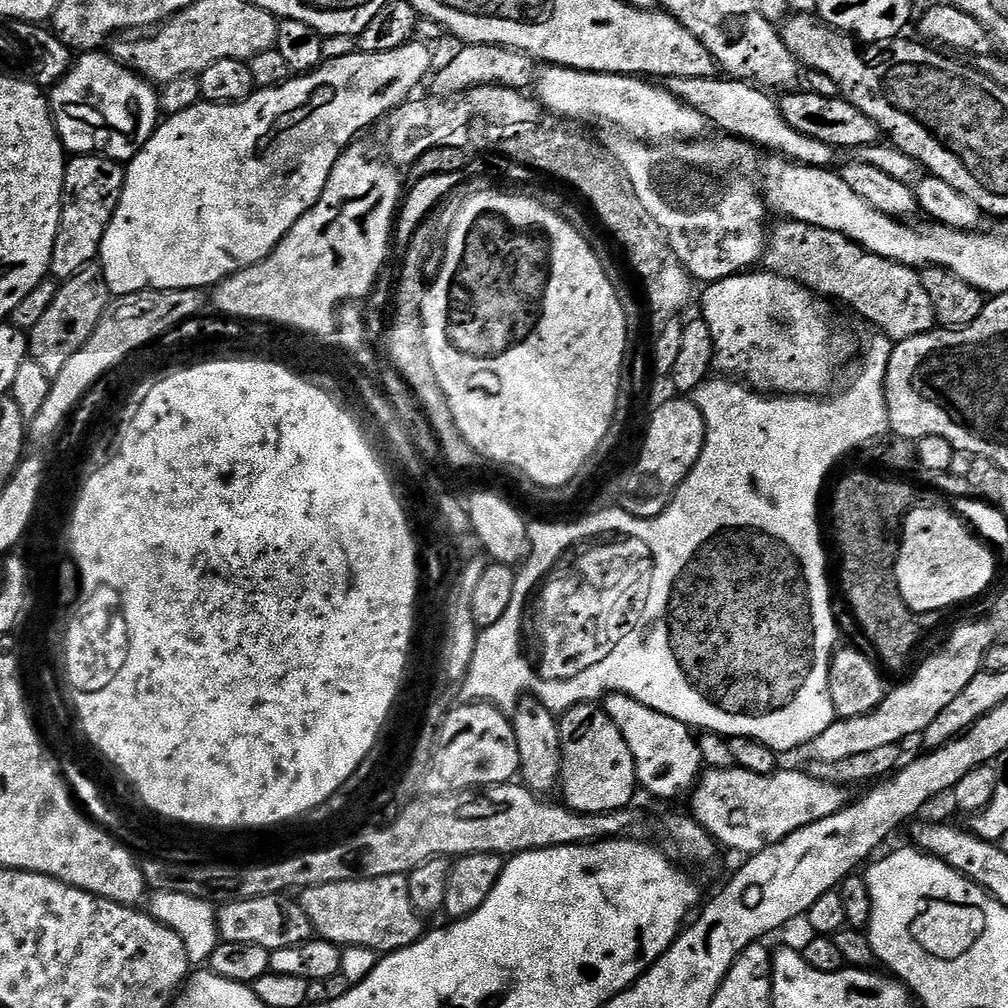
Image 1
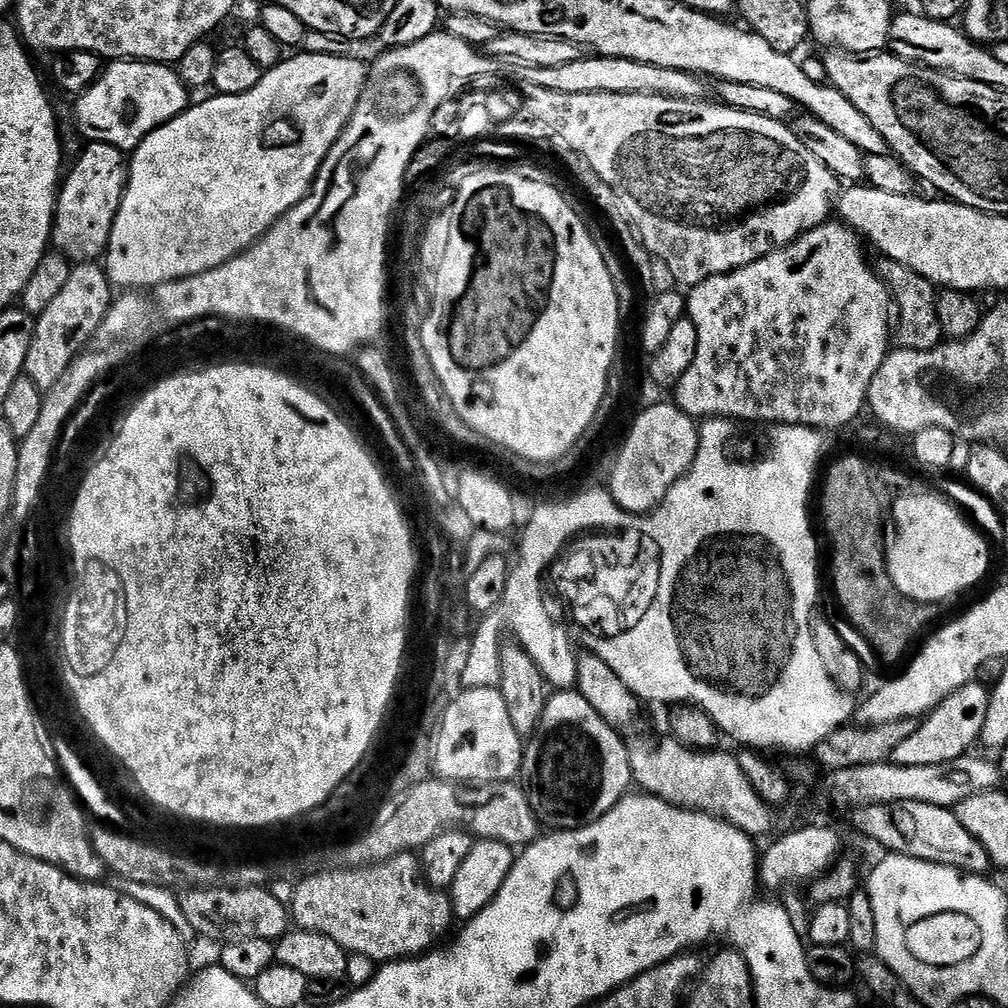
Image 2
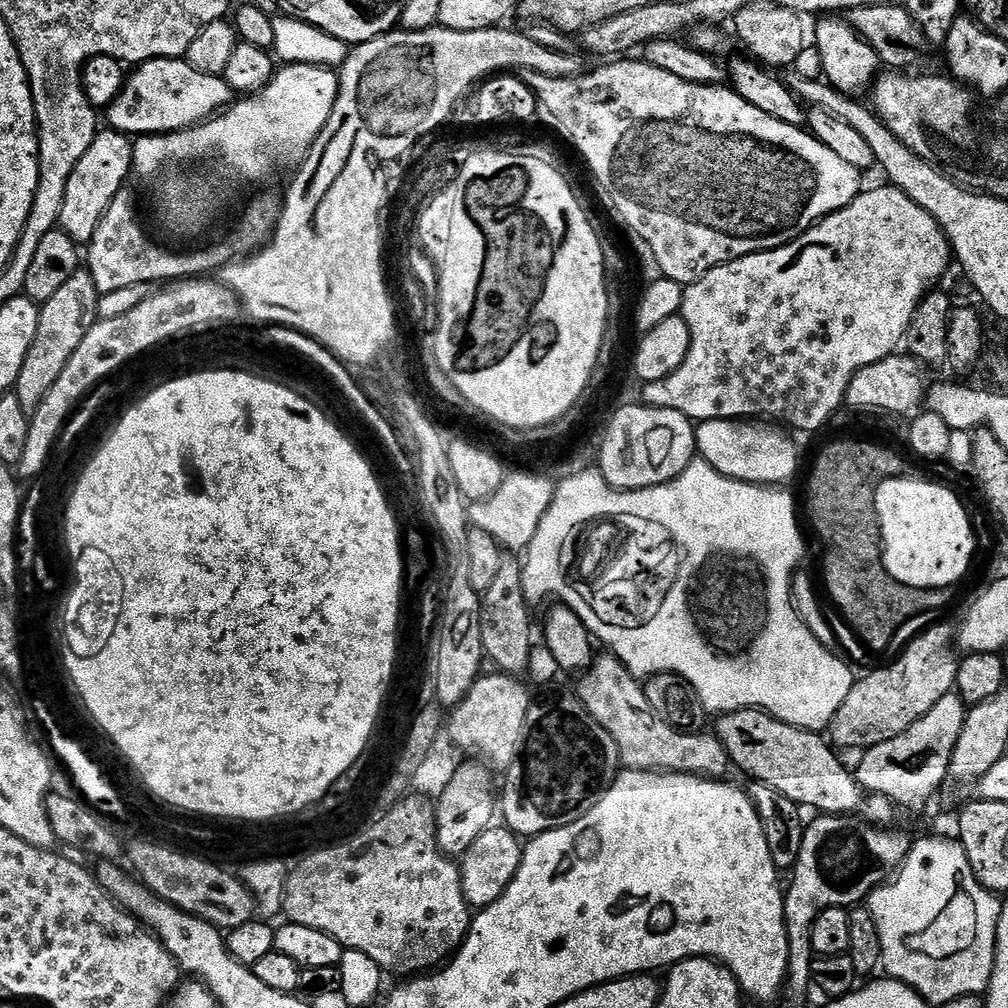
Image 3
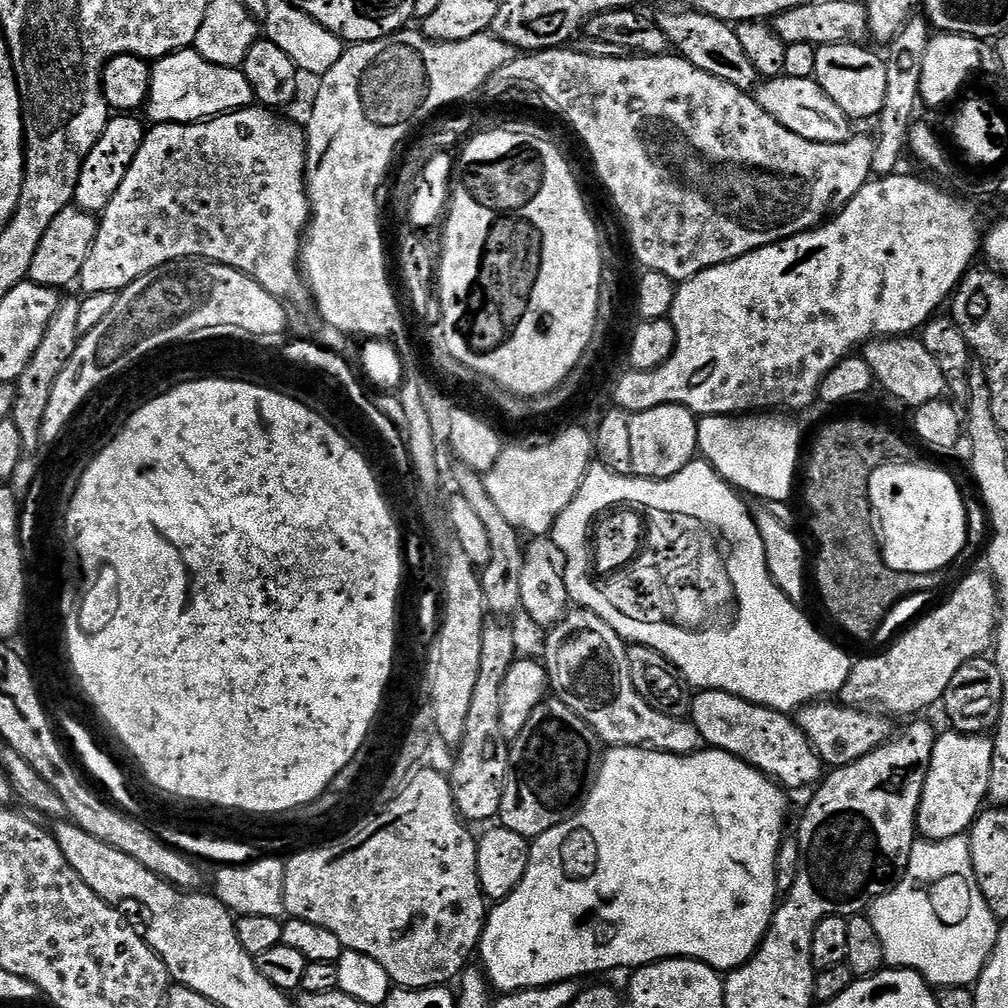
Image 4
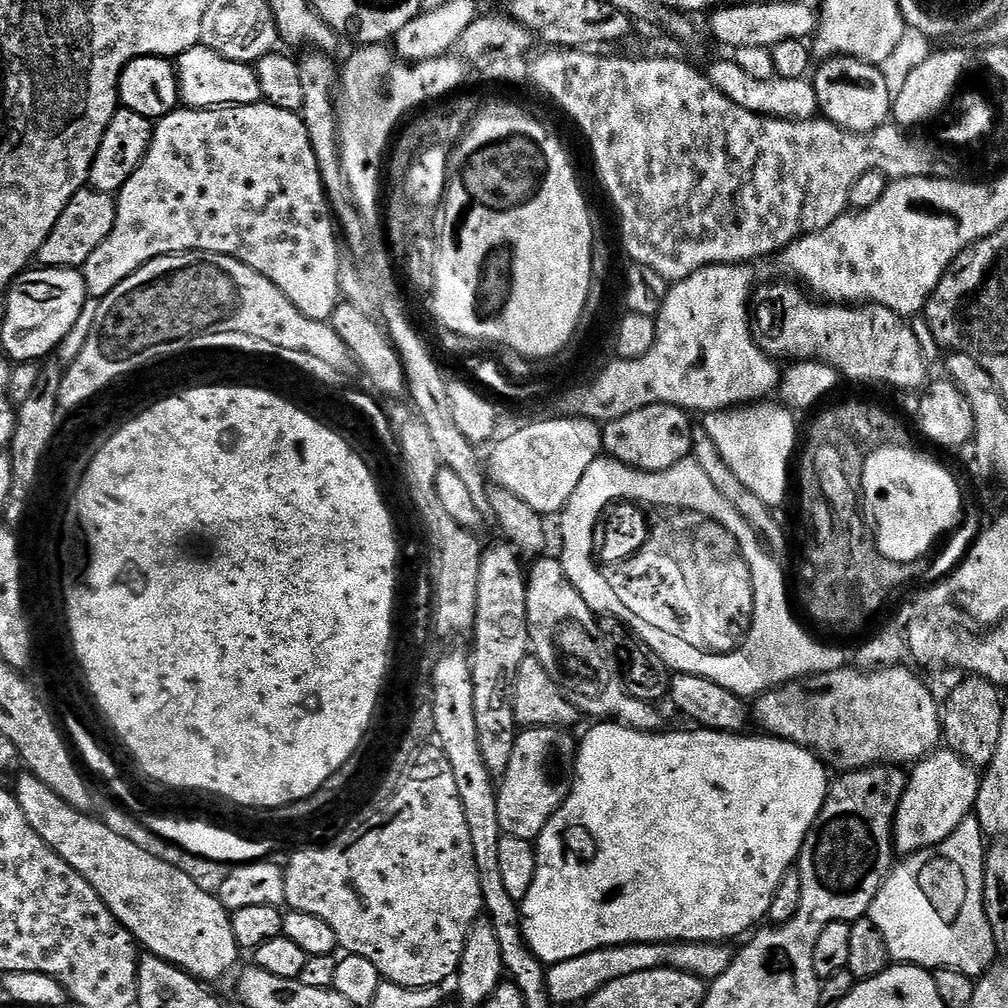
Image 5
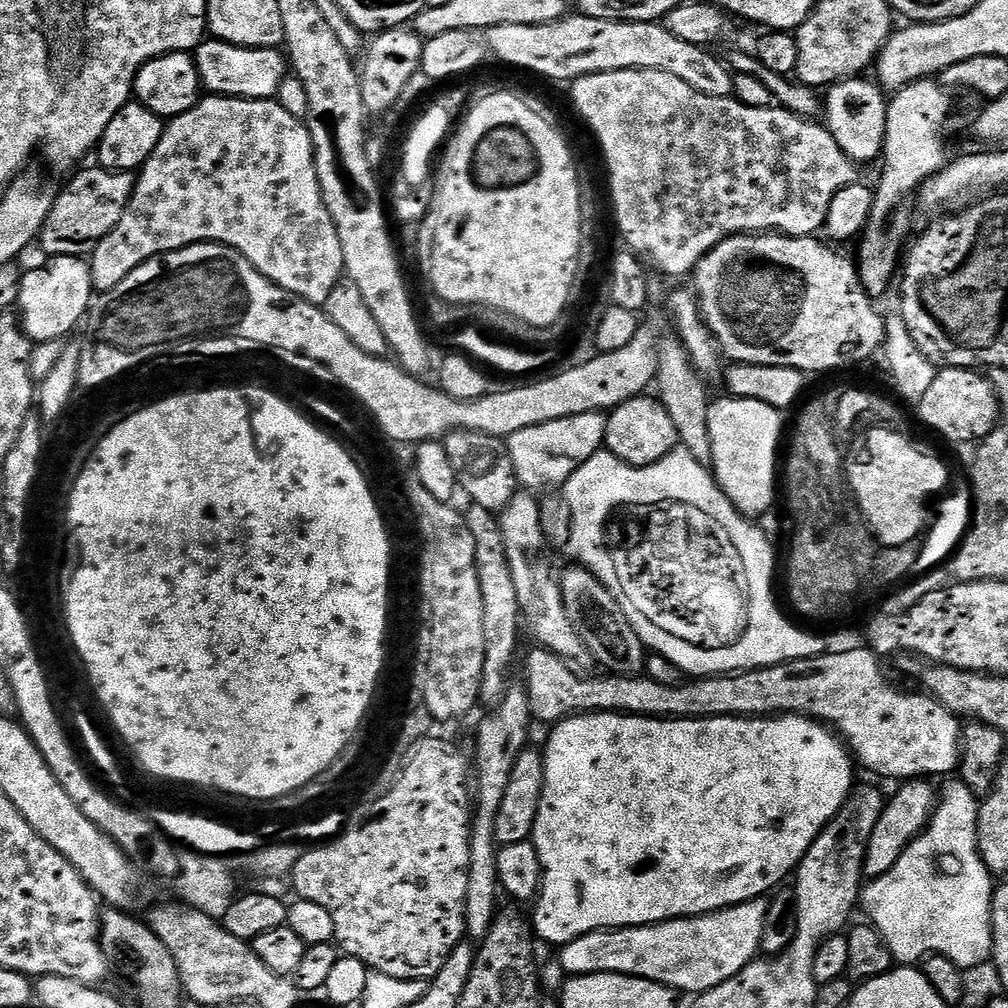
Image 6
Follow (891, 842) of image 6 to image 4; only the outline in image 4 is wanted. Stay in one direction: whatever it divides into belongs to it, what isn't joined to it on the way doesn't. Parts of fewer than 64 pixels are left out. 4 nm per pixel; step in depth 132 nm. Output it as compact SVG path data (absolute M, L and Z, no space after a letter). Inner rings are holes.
M941 731L937 737L916 815L916 827L925 840L945 840L965 835L988 800L991 739L984 734L965 736L963 732L947 731Z

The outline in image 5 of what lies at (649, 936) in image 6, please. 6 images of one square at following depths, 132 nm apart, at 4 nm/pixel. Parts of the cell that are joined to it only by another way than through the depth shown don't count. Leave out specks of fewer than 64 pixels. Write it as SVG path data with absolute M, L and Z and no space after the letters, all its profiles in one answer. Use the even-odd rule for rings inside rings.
M623 944L613 948L594 950L590 954L582 954L582 958L570 958L566 962L558 962L547 969L546 986L553 1005L583 1005L606 982L614 982L614 978L626 978L626 974L638 974L642 970L655 968L673 968L699 976L705 982L711 982L728 969L734 952L724 944Z

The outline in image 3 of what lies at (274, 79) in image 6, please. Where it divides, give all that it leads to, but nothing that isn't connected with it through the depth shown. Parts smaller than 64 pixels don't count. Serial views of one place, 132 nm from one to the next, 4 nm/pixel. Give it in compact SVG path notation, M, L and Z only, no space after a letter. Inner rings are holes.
M169 58L166 60L145 60L135 69L136 72L127 77L124 89L120 91L116 101L106 109L107 123L117 132L127 132L133 137L166 132L181 132L184 128L192 128L203 124L205 120L217 115L221 110L233 103L232 88L224 81L223 75L211 76L195 69L187 59Z

